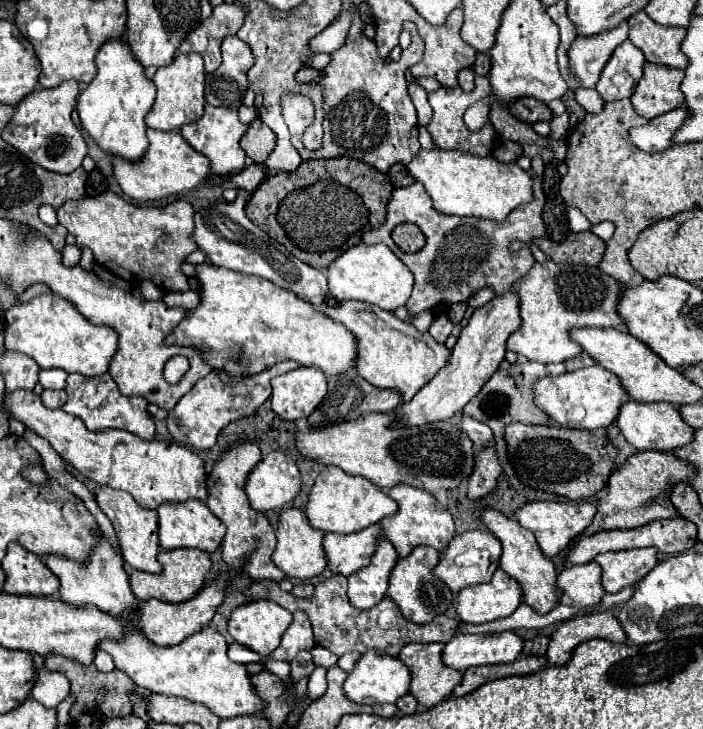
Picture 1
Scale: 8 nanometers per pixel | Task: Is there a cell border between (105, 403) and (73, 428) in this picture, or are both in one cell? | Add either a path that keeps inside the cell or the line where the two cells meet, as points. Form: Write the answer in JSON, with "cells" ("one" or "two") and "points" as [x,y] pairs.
{"cells":"two","points":[[62,408],[69,415],[81,419],[91,431],[104,431],[110,428],[124,429],[146,440],[156,439]]}

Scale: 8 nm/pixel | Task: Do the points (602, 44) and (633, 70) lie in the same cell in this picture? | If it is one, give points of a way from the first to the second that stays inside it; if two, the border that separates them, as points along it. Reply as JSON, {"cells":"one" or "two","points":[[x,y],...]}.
{"cells":"two","points":[[596,88],[601,71],[611,58],[613,51],[628,38]]}

